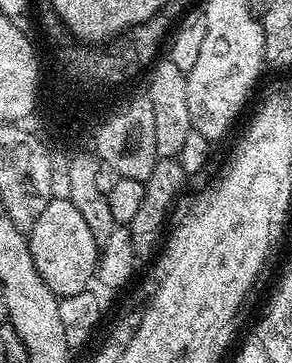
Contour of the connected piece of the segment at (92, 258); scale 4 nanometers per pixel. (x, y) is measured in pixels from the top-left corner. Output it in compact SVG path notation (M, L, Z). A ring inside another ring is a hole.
M51 197L44 212L40 212L40 220L36 220L28 232L28 237L32 264L36 264L40 280L44 280L44 284L48 284L50 291L59 298L67 298L91 289L98 268L100 243L92 236L88 223L80 217L76 204L72 204L69 197L61 197Z

